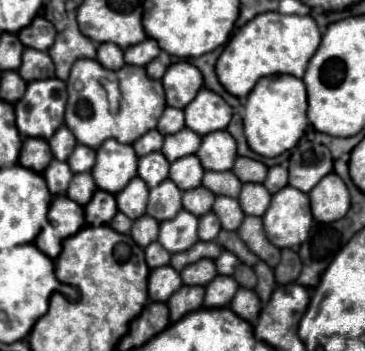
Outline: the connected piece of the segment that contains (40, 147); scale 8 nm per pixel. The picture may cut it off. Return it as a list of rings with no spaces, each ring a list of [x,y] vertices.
[[[25,138],[23,148],[19,154],[19,164],[37,172],[43,172],[45,166],[53,160],[47,140],[43,138]]]

